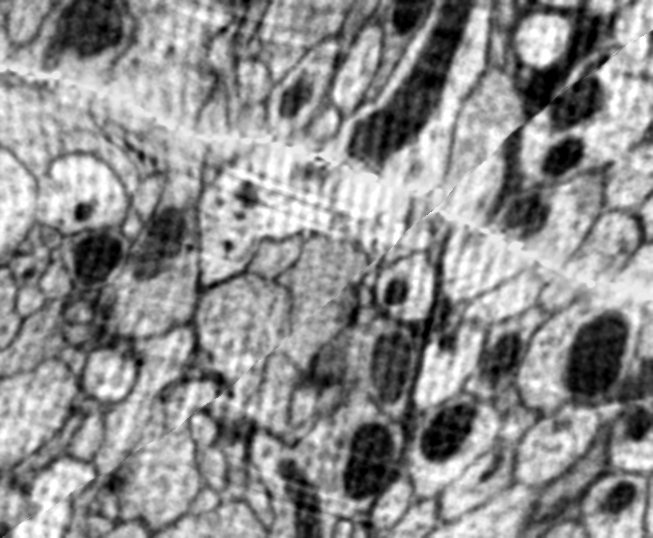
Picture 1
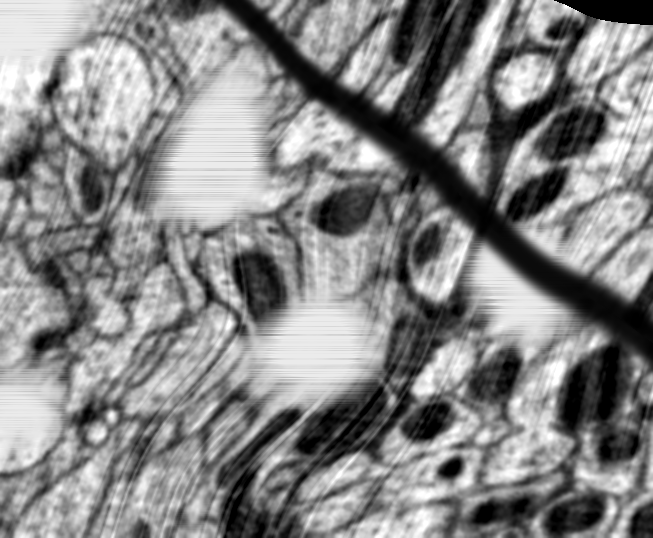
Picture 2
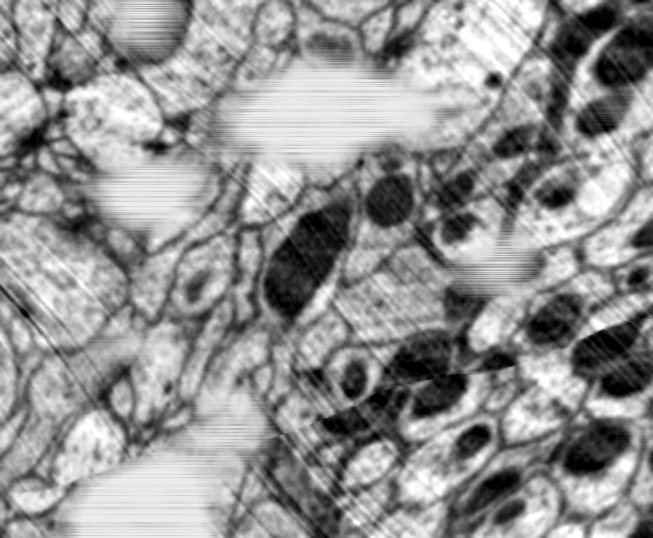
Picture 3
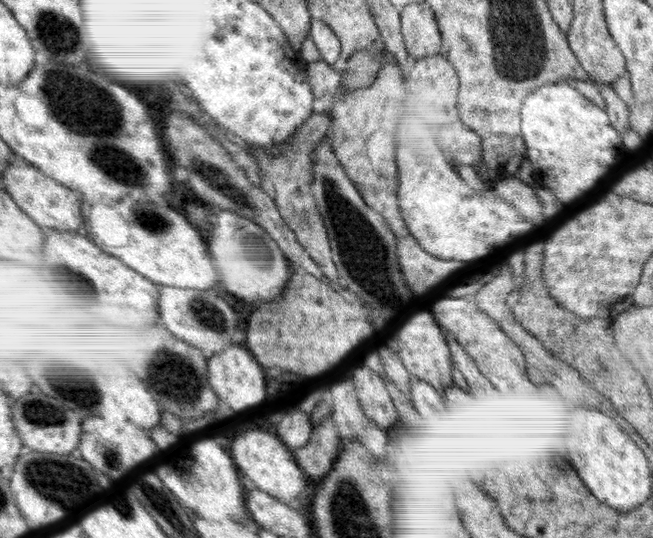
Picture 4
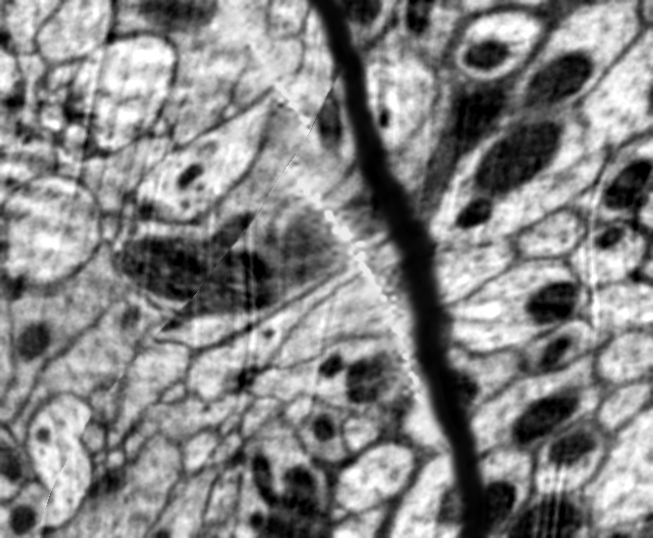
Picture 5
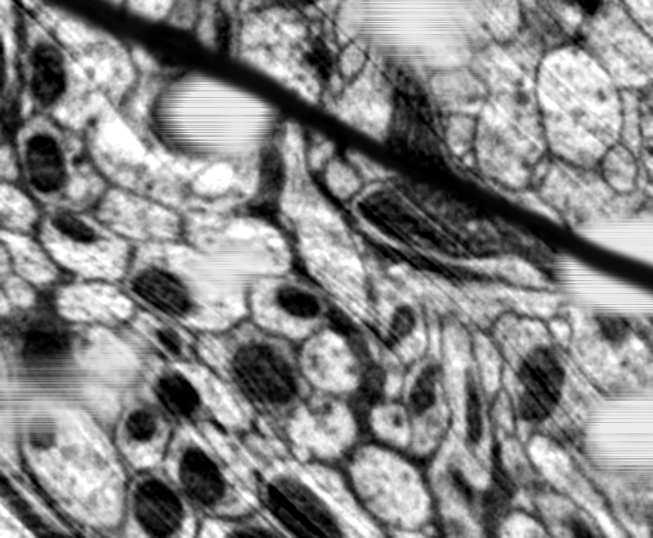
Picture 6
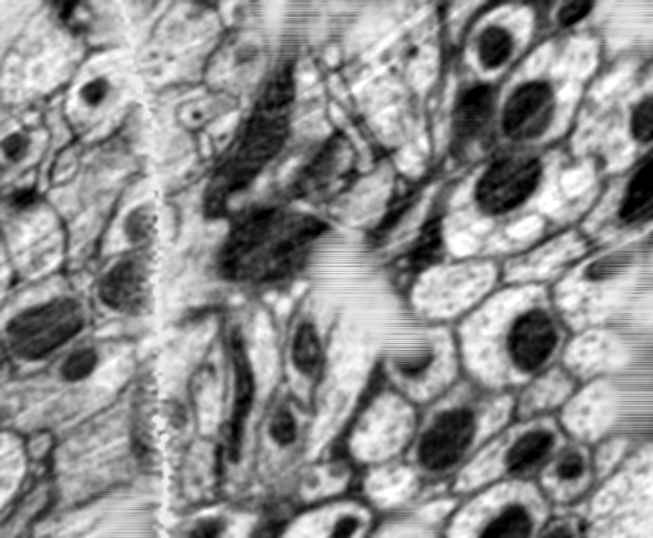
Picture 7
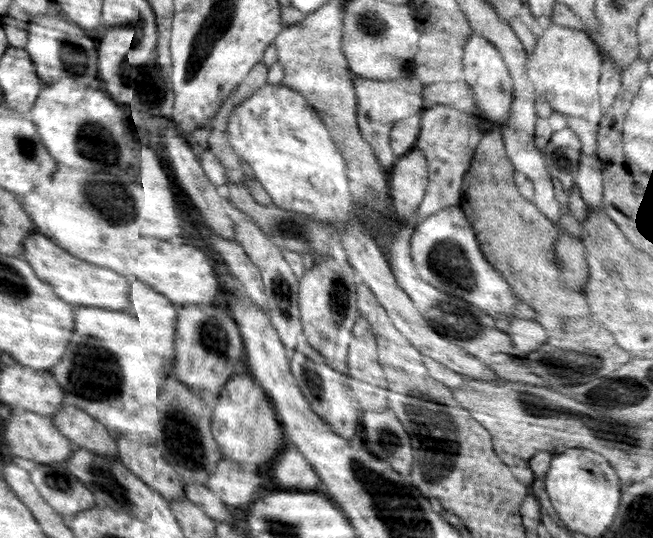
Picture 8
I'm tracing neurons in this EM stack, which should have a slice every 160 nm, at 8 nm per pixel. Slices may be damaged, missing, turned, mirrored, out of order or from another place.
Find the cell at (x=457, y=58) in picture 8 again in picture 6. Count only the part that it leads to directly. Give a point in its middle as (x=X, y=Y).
(x=486, y=5)

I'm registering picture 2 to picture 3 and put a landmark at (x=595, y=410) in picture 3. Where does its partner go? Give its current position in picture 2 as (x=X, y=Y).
(x=559, y=482)

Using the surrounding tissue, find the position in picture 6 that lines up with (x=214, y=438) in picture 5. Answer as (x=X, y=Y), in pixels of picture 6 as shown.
(x=510, y=413)

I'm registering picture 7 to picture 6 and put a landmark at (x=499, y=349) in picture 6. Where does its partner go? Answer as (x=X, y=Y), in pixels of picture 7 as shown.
(x=206, y=401)

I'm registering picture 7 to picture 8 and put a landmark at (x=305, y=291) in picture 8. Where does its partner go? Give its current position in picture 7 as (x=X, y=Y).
(x=274, y=307)

